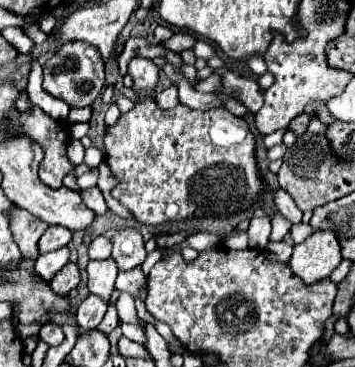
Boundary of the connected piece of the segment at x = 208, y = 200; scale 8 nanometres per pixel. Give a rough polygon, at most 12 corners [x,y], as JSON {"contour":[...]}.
{"contour":[[139,96],[105,130],[111,196],[147,226],[233,216],[269,186],[227,108]]}

